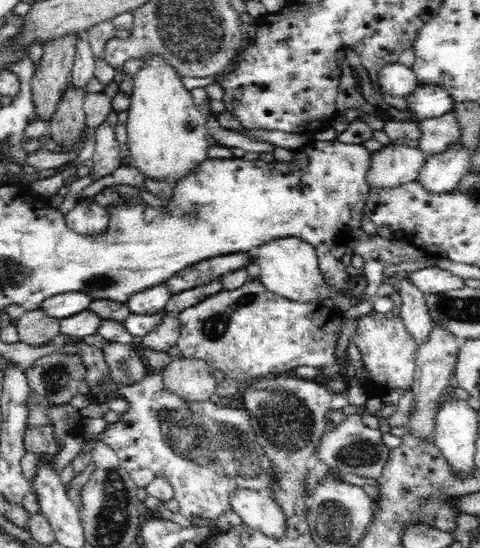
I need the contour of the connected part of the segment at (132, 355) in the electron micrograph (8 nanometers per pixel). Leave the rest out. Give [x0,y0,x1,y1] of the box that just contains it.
[102,342,145,383]

